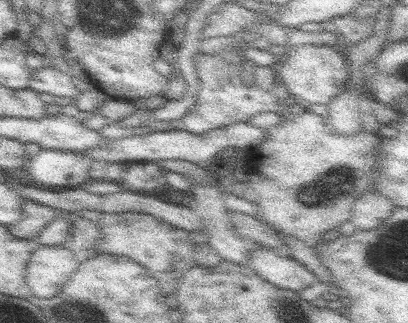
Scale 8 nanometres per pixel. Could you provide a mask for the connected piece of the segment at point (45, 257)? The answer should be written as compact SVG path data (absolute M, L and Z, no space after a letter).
M65 244L39 245L30 254L25 280L35 301L59 294L63 283L76 271L81 262Z

